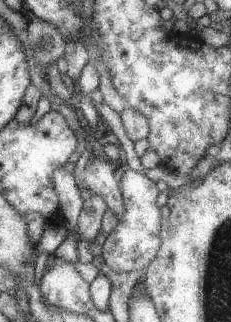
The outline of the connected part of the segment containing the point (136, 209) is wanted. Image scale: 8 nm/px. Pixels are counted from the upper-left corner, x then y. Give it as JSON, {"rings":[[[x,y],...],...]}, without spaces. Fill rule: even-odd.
{"rings":[[[127,167],[119,169],[117,179],[124,211],[122,219],[105,238],[100,256],[105,266],[116,273],[143,270],[155,258],[160,243],[159,233],[162,217],[159,214],[155,198],[160,192],[161,184],[155,183],[145,177],[143,173]]]}

